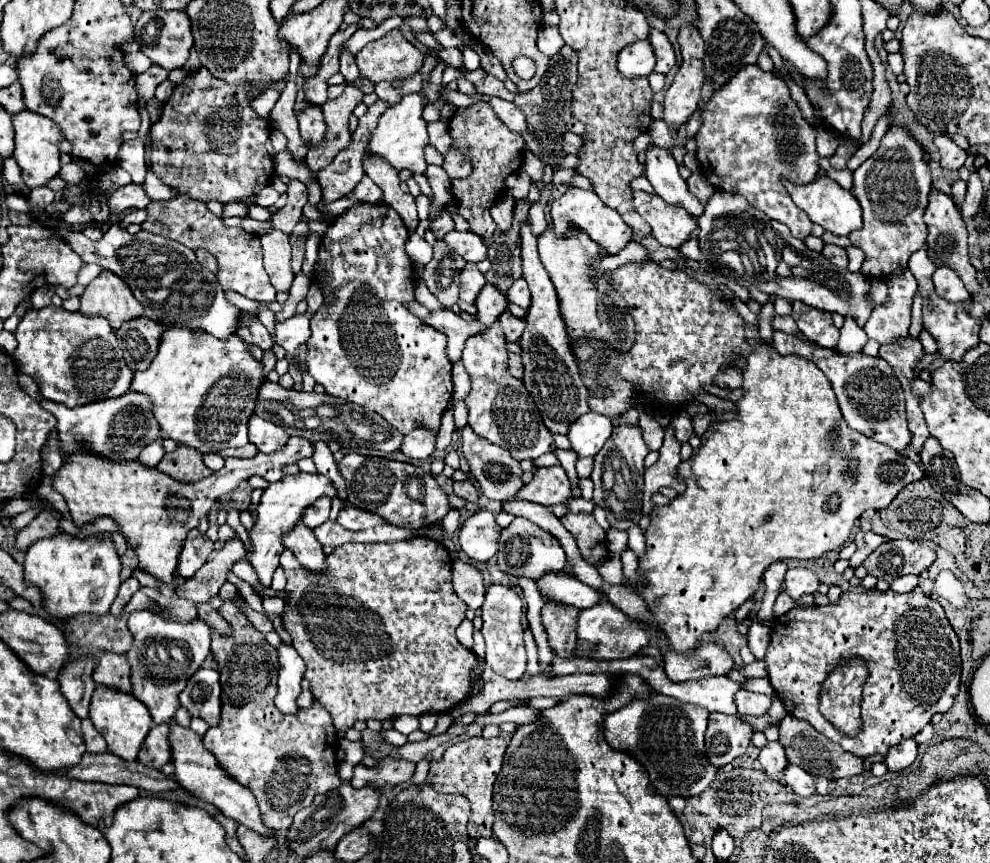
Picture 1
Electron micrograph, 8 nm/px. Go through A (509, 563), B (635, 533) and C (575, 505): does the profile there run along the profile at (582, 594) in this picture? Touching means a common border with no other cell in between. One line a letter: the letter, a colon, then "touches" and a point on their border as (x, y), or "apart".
A: touches (549, 571)
B: apart
C: apart

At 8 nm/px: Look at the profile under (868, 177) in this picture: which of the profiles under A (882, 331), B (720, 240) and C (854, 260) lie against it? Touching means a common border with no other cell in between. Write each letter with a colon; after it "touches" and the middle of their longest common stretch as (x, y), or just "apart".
A: touches (895, 272)
B: touches (865, 275)
C: touches (863, 254)

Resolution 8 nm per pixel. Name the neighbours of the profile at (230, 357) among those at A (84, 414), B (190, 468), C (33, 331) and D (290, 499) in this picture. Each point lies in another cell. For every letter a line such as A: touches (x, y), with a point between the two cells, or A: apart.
A: touches (151, 409)
B: touches (191, 447)
C: touches (131, 380)
D: apart

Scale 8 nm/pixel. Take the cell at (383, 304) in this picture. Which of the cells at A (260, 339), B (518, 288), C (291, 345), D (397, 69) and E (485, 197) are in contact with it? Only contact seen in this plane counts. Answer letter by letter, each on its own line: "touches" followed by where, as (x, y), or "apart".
A: apart
B: apart
C: touches (309, 328)
D: apart
E: apart

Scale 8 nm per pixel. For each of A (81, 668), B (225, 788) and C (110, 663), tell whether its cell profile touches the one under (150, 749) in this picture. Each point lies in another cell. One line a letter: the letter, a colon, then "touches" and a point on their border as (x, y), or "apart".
A: apart
B: touches (169, 743)
C: apart

